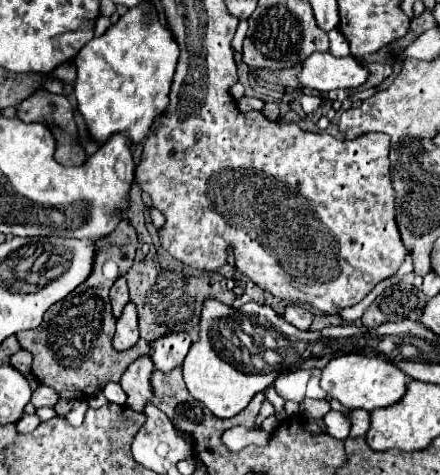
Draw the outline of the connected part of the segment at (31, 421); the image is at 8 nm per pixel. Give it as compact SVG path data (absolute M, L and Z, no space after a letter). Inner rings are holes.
M22 416L18 422L16 422L16 432L18 434L28 434L28 432L32 432L36 426L40 424L40 420L36 418L36 416Z

